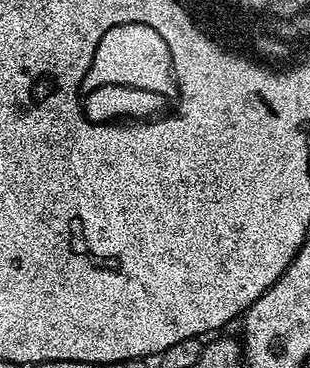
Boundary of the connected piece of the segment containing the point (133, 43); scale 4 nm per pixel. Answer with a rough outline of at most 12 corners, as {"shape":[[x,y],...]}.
{"shape":[[150,29],[104,37],[79,84],[131,83],[171,93],[167,51]]}

